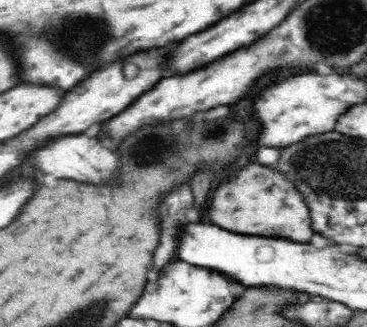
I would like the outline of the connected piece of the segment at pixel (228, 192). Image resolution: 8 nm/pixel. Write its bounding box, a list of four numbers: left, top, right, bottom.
[205,163,314,243]

